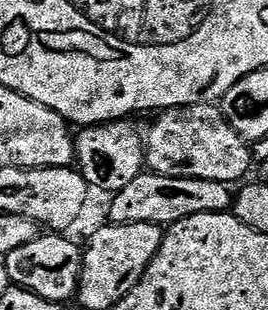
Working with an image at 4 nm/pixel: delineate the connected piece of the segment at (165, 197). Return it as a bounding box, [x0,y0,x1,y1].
[108,171,235,227]

